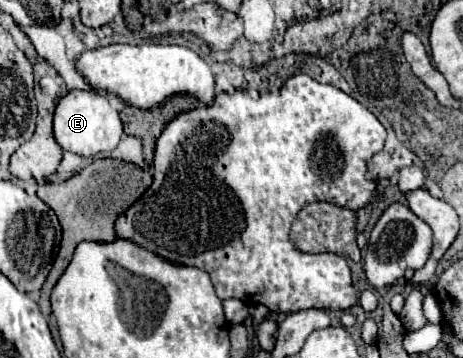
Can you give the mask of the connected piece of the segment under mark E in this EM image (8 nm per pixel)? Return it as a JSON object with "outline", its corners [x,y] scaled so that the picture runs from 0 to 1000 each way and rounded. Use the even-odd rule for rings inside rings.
{"outline":[[[153,251],[136,268],[119,302],[119,391],[140,425],[162,425],[175,436],[205,436],[227,419],[253,413],[266,346],[257,313],[235,291],[235,279],[201,251]]]}

